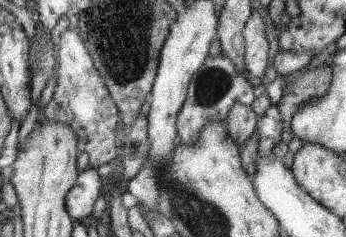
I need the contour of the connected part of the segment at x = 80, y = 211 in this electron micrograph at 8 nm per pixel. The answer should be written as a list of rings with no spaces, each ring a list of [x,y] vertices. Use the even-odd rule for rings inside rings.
[[[88,165],[88,168],[82,172],[78,171],[77,184],[65,199],[69,215],[75,221],[82,221],[92,213],[94,203],[100,197],[100,185],[102,179],[92,165]]]

